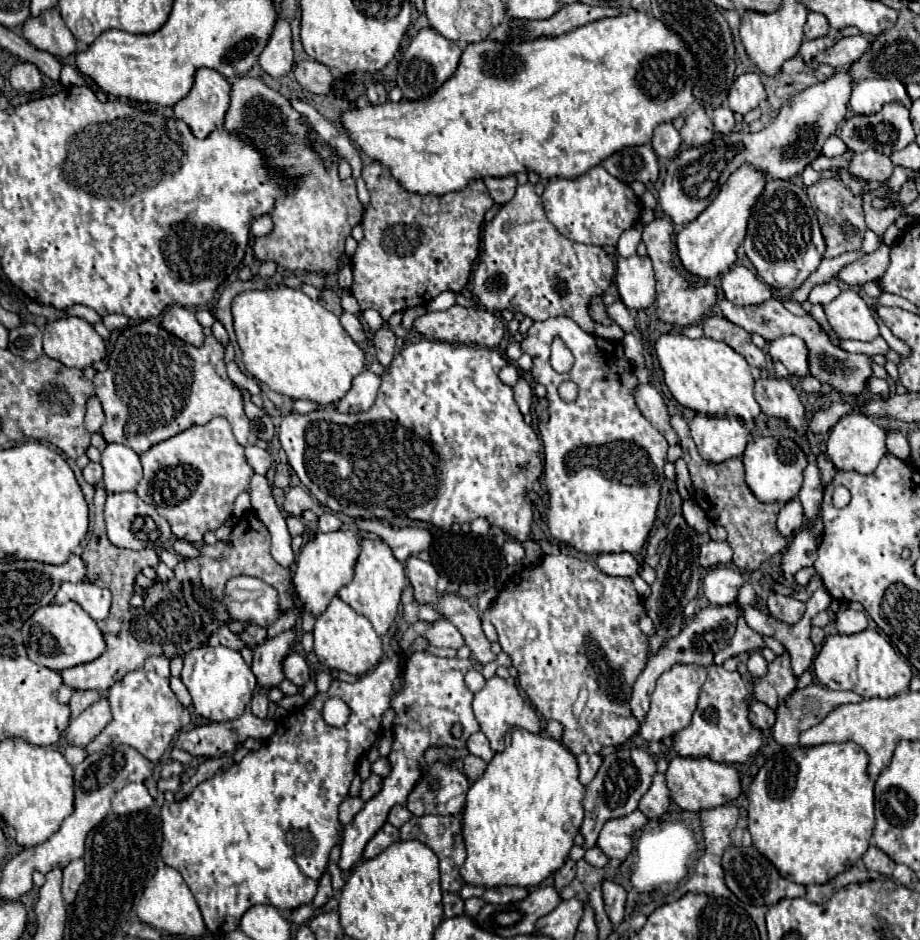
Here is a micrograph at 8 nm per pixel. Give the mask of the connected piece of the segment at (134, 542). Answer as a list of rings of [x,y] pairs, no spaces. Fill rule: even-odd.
[[[118,492],[118,494],[108,494],[106,506],[104,506],[104,520],[106,520],[106,534],[108,540],[116,548],[130,548],[130,550],[142,550],[146,546],[156,546],[168,540],[170,530],[162,522],[162,518],[156,514],[156,508],[146,504],[144,500],[138,498],[136,492]],[[136,516],[150,516],[156,522],[158,528],[158,540],[154,544],[138,540],[132,534],[132,520]]]

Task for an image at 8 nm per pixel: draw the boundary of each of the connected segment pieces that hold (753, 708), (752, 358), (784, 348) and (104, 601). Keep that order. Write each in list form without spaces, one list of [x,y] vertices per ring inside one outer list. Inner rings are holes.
[[[754,700],[754,702],[750,704],[748,720],[750,720],[752,726],[756,726],[758,730],[766,732],[766,730],[770,730],[770,728],[774,726],[774,722],[776,722],[776,712],[774,712],[772,708],[768,708],[766,704]]]
[[[716,314],[706,316],[702,320],[702,330],[704,330],[706,338],[728,344],[732,350],[736,350],[740,356],[744,356],[750,366],[756,366],[756,368],[766,366],[764,352],[752,344],[750,334],[746,330],[742,330],[740,326],[732,324],[730,320],[726,320],[724,316],[716,316]]]
[[[780,336],[774,342],[770,342],[770,356],[774,360],[780,360],[790,374],[794,376],[808,376],[808,348],[804,346],[802,338],[796,336]]]
[[[88,580],[76,582],[76,584],[62,584],[54,602],[56,604],[64,604],[68,600],[78,602],[96,622],[106,620],[108,612],[110,612],[110,602],[112,602],[112,594],[108,588],[100,588]]]

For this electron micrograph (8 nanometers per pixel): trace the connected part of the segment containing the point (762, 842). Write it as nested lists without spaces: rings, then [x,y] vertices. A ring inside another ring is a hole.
[[[854,742],[812,748],[782,748],[766,760],[748,790],[748,830],[752,844],[784,878],[796,884],[820,884],[854,866],[870,846],[874,830],[874,784],[866,776],[866,752]]]

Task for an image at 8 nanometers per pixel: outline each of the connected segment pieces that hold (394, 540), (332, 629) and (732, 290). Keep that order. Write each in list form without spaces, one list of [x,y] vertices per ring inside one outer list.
[[[358,520],[358,528],[376,534],[392,550],[392,554],[398,562],[404,562],[406,558],[410,558],[412,554],[416,554],[420,550],[428,550],[428,546],[432,542],[428,530],[420,530],[420,528],[394,530],[390,526],[384,526],[378,520]]]
[[[334,596],[326,612],[316,618],[316,626],[312,632],[314,632],[314,654],[318,656],[318,662],[328,670],[344,670],[348,674],[362,676],[370,672],[382,656],[382,640],[376,636],[368,618],[356,614],[338,596]]]
[[[734,266],[722,278],[722,292],[730,302],[736,302],[738,306],[748,306],[768,300],[770,288],[764,282],[756,280],[756,276],[748,268]]]

